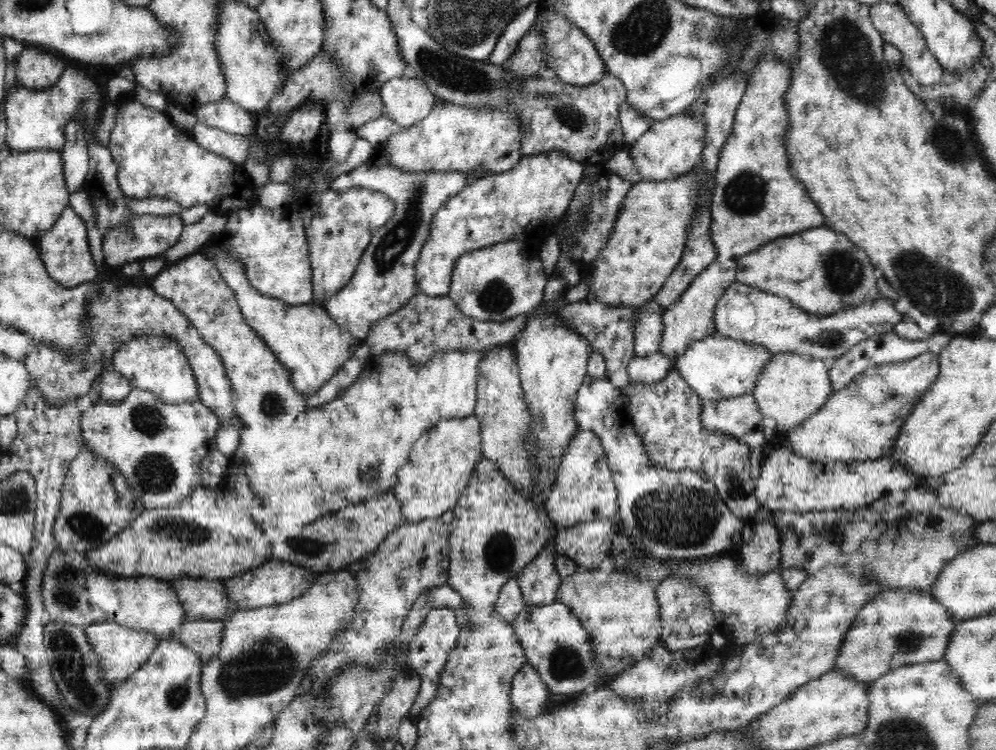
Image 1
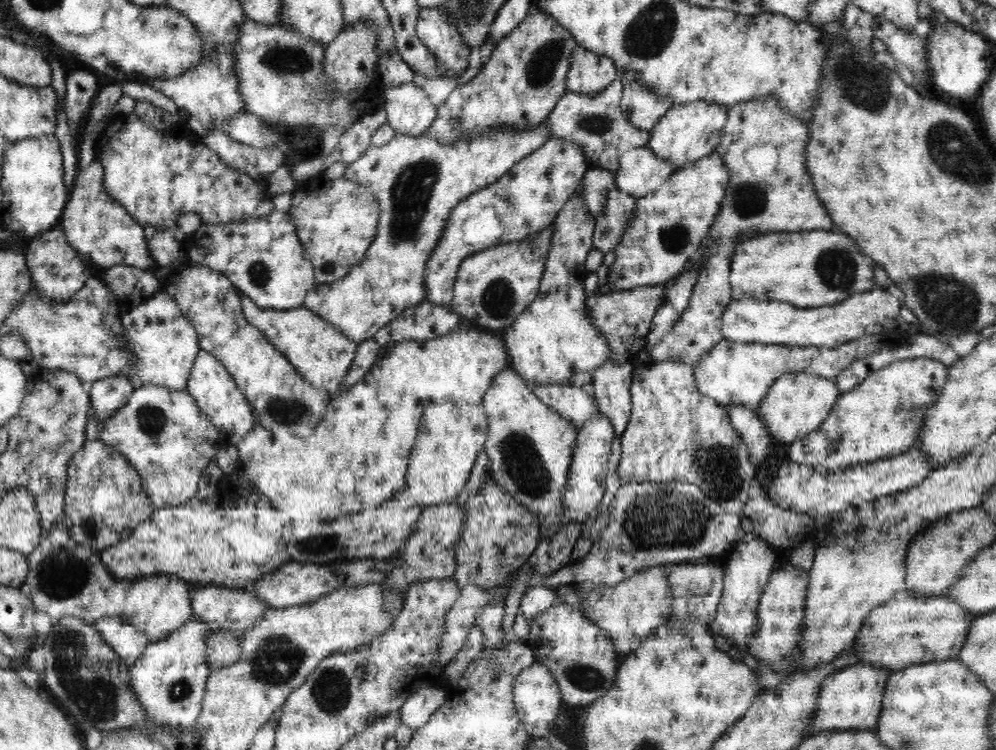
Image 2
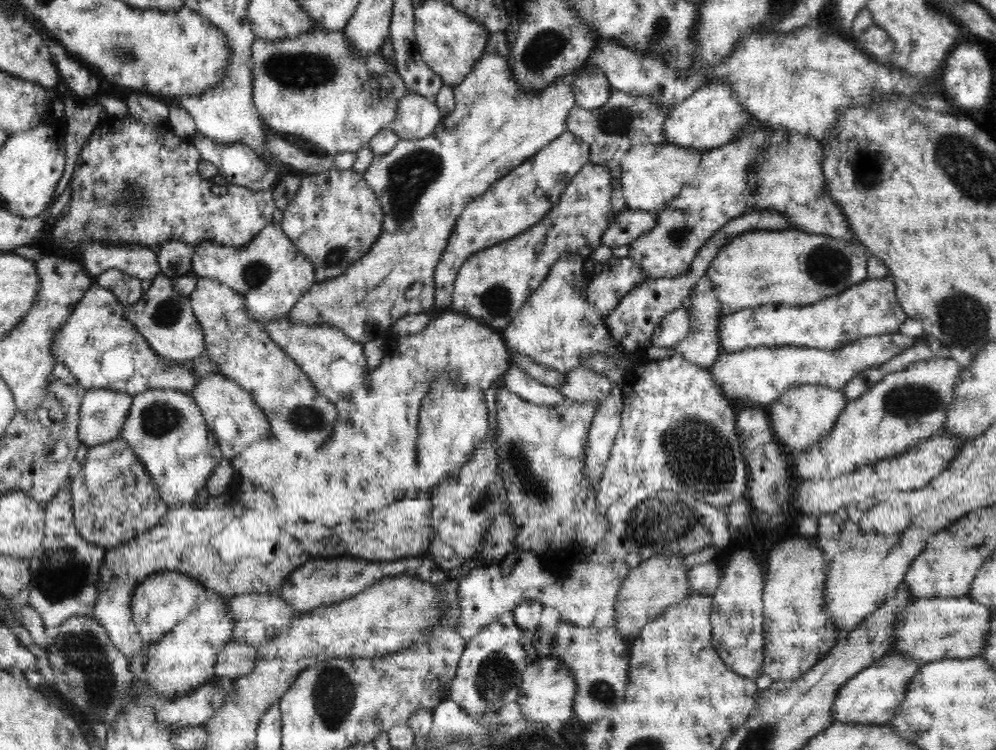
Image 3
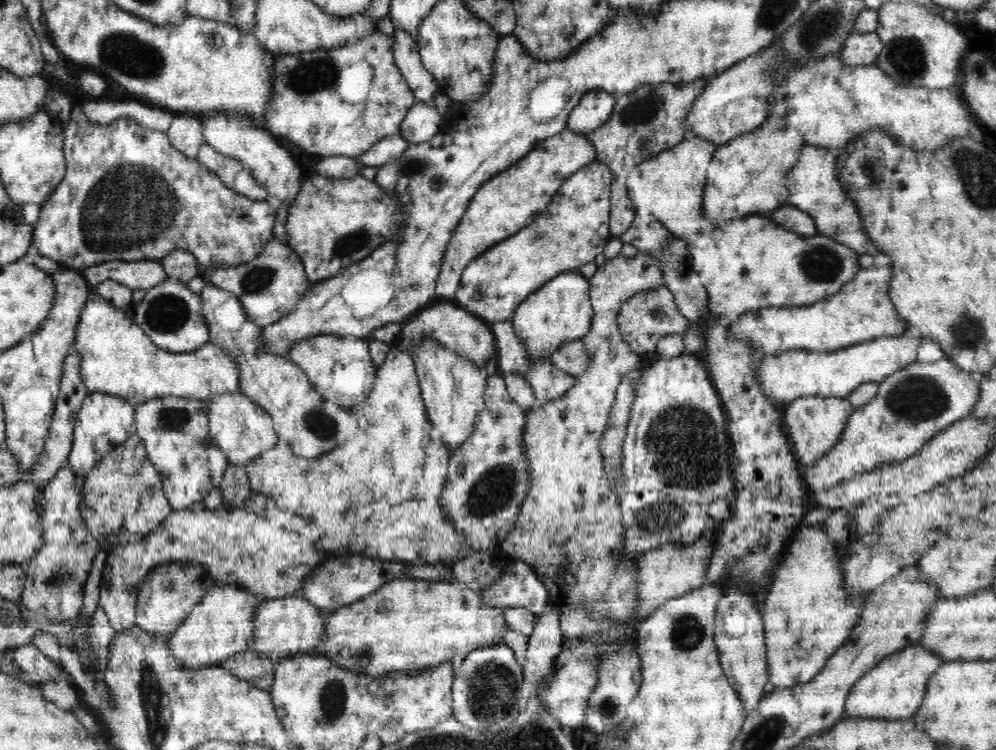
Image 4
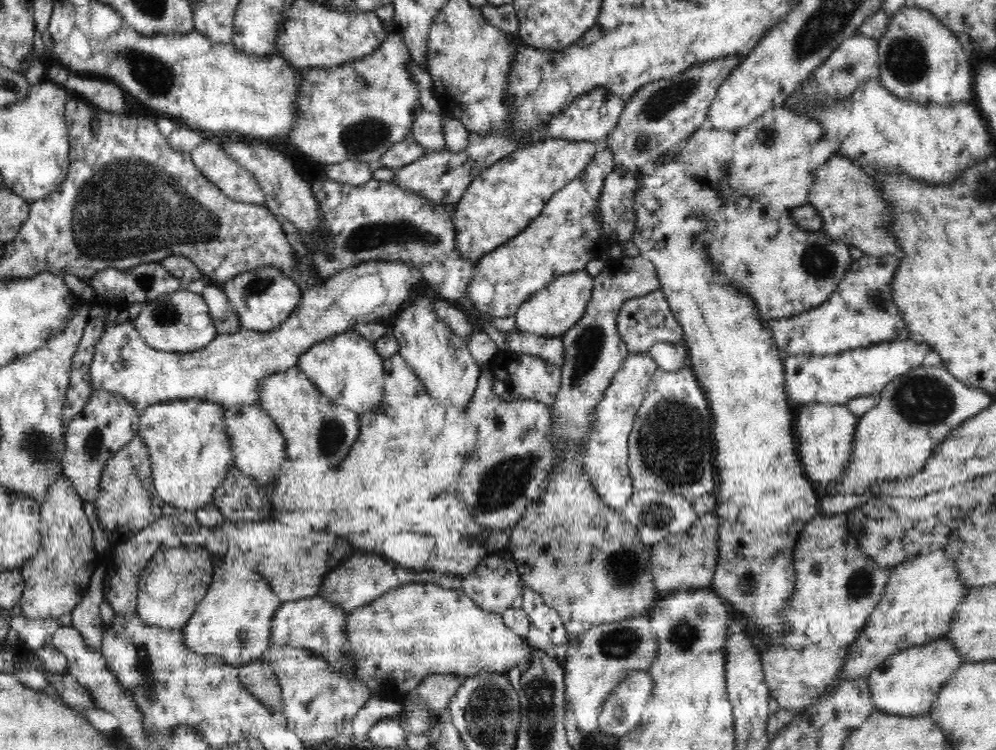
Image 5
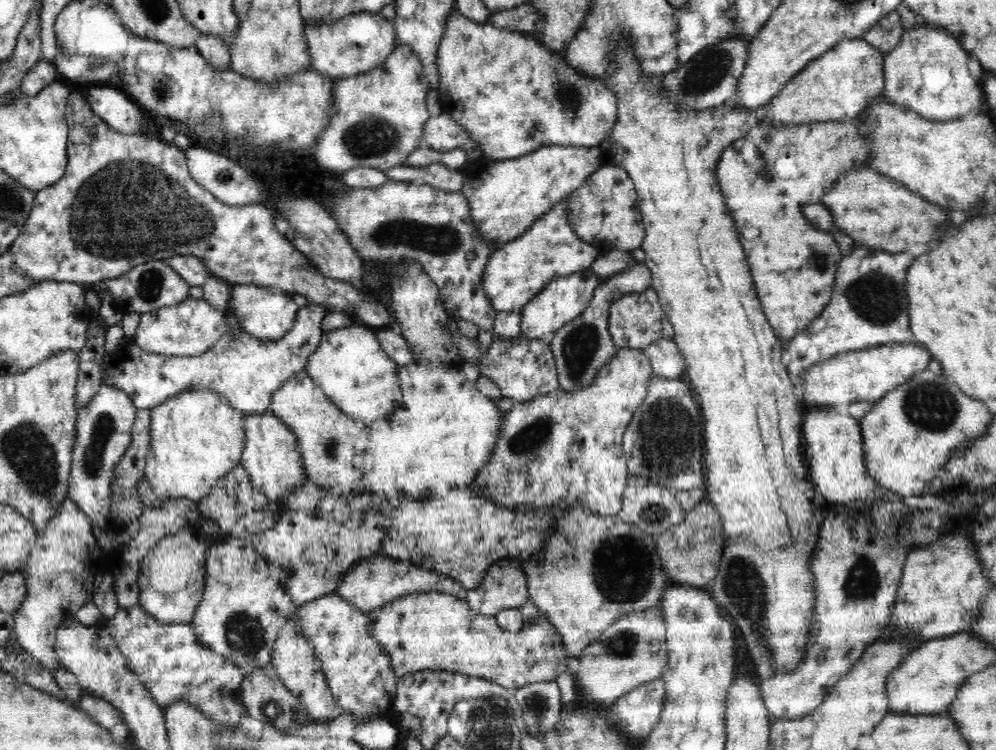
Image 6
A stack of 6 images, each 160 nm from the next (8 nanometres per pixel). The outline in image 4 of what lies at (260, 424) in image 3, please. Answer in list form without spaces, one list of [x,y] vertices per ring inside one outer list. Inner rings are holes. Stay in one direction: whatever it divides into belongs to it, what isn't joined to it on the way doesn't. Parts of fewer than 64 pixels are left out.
[[[242,392],[226,393],[208,401],[209,434],[216,447],[227,456],[229,464],[246,466],[278,444],[279,437],[272,417]]]

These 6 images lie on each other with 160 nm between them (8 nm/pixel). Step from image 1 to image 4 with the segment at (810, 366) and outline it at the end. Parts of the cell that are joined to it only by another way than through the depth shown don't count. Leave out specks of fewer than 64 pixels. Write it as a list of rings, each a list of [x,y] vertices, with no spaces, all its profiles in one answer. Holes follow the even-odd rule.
[[[809,396],[793,400],[783,413],[783,424],[788,442],[792,444],[802,472],[812,468],[840,442],[847,420],[855,411],[848,398]]]

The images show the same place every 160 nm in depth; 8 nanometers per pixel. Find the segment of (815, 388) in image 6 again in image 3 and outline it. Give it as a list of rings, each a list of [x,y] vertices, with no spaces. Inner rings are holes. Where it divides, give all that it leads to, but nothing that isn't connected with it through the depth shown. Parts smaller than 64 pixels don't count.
[[[900,333],[862,337],[842,348],[825,351],[808,347],[756,347],[738,352],[721,352],[711,367],[712,377],[724,396],[732,404],[752,402],[764,408],[774,404],[789,388],[798,385],[822,385],[826,388],[843,389],[852,378],[888,364],[918,340]]]

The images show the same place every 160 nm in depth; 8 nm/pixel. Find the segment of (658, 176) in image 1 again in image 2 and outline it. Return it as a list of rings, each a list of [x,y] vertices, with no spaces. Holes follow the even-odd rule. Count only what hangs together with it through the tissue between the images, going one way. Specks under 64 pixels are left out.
[[[704,100],[674,105],[651,130],[647,146],[679,168],[692,164],[716,150],[726,126],[727,112],[728,109],[722,104]]]

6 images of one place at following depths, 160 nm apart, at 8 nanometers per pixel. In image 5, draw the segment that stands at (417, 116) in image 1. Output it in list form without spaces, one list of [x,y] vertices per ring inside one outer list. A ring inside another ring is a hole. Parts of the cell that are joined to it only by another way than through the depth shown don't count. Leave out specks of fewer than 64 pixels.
[[[423,110],[413,122],[411,134],[426,151],[440,152],[447,148],[441,114]]]

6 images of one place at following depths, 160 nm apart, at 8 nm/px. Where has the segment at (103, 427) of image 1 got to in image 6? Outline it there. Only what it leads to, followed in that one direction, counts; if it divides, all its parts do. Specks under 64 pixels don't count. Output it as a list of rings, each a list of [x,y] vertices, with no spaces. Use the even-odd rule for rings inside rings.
[[[201,385],[186,388],[154,407],[145,475],[156,496],[184,496],[196,503],[204,498],[219,478],[241,462],[246,447],[244,415],[223,396]]]

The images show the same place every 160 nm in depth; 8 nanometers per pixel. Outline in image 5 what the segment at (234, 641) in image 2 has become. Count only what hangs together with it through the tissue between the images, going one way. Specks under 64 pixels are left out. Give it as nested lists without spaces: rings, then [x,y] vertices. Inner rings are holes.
[[[265,660],[239,668],[239,679],[270,713],[283,714],[282,687],[272,666]]]

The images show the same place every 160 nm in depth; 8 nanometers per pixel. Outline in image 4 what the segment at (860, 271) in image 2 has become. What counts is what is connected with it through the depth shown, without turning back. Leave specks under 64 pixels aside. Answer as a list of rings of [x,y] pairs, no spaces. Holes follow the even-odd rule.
[[[689,135],[676,146],[631,168],[626,184],[635,212],[650,213],[686,243],[693,271],[707,290],[710,311],[722,317],[723,324],[732,324],[742,314],[762,308],[816,304],[854,278],[861,268],[860,254],[828,236],[794,234],[773,221],[773,212],[766,212],[767,218],[755,215],[754,220],[738,218],[720,226],[710,222],[703,211],[702,198],[707,170],[718,148],[705,138]]]

